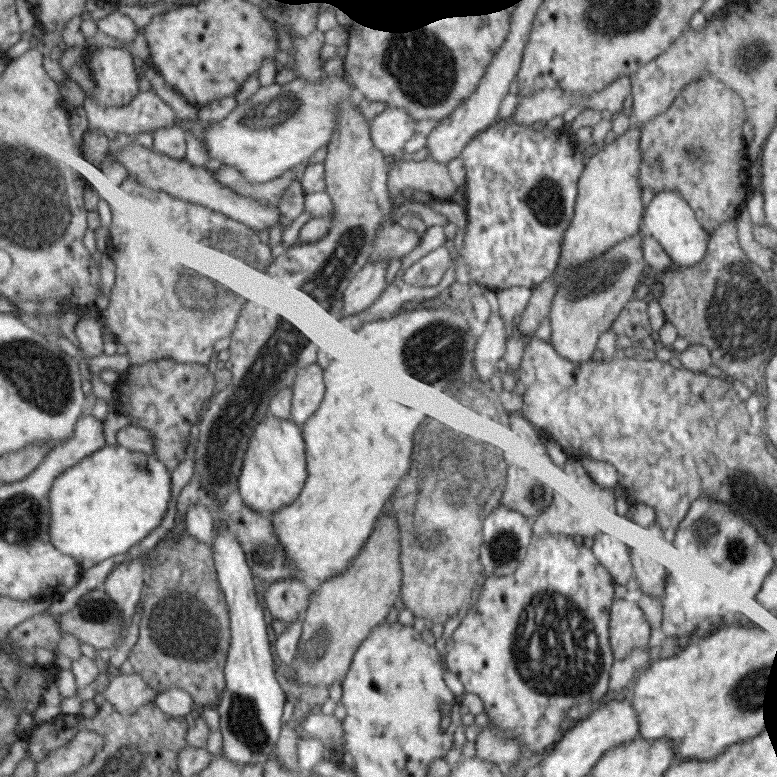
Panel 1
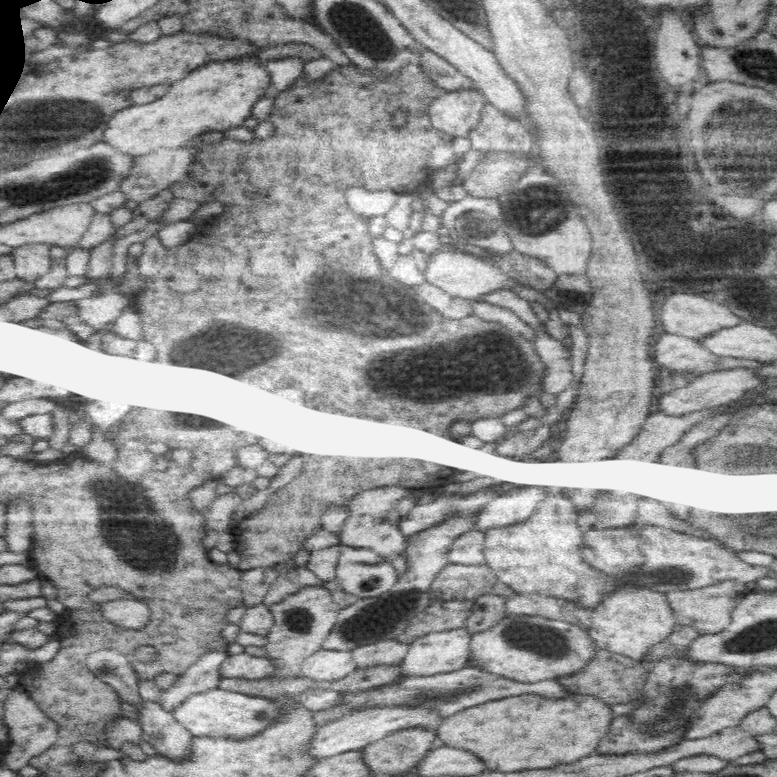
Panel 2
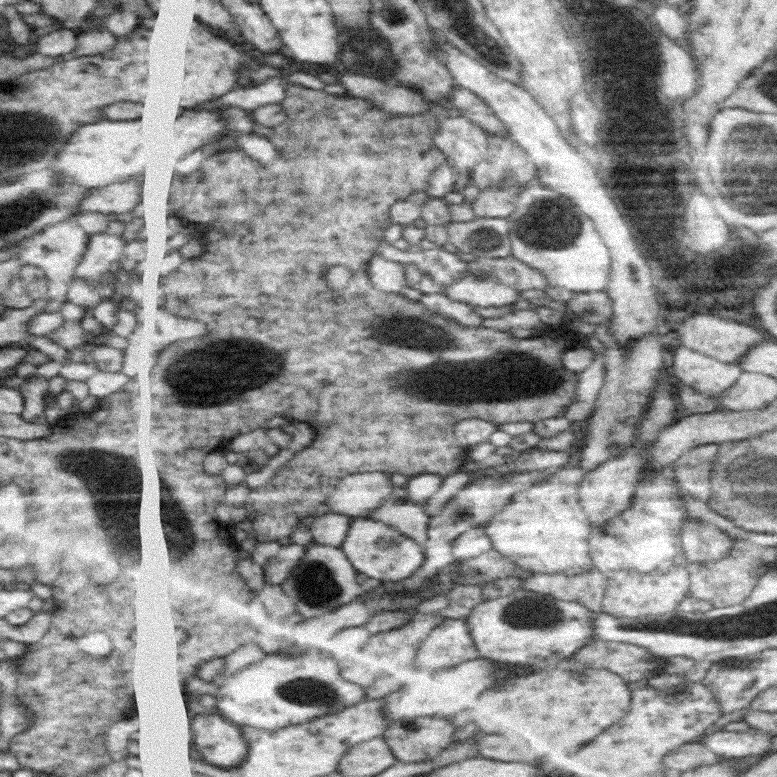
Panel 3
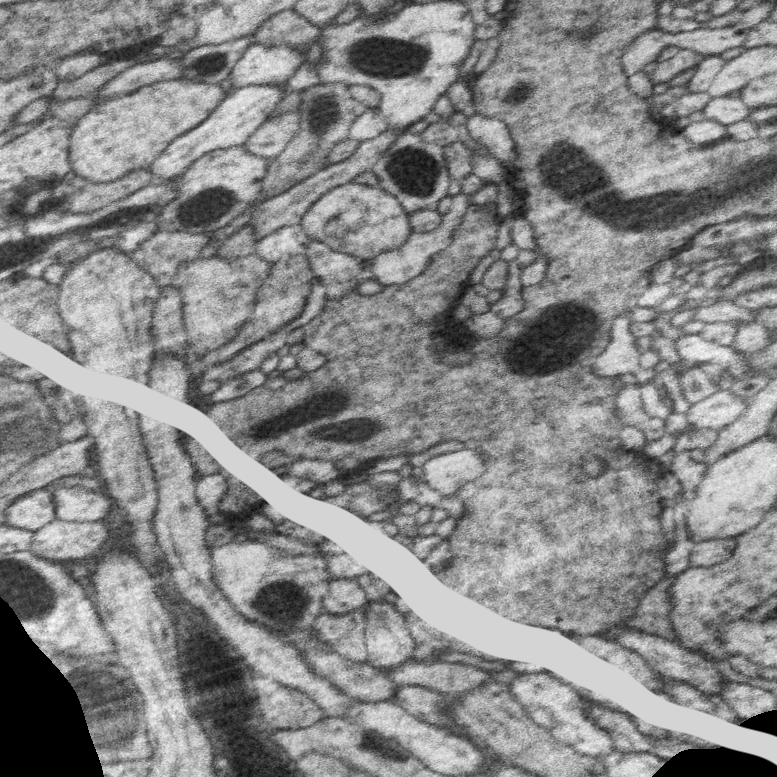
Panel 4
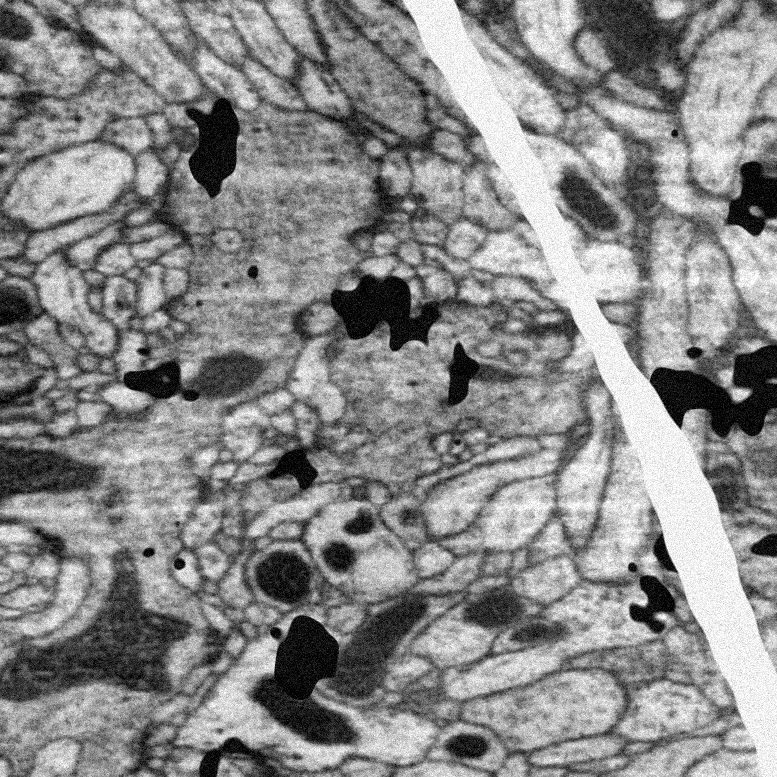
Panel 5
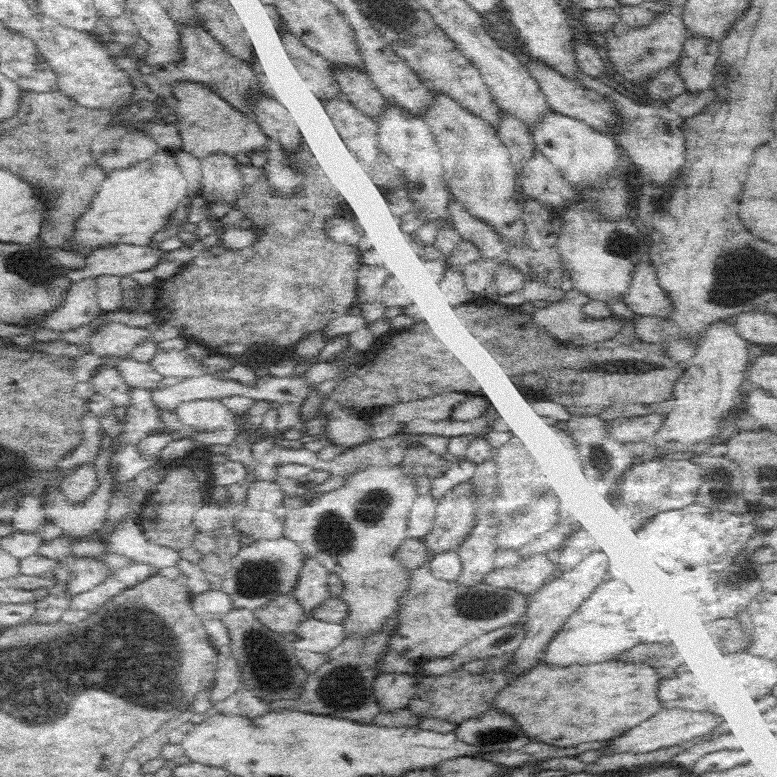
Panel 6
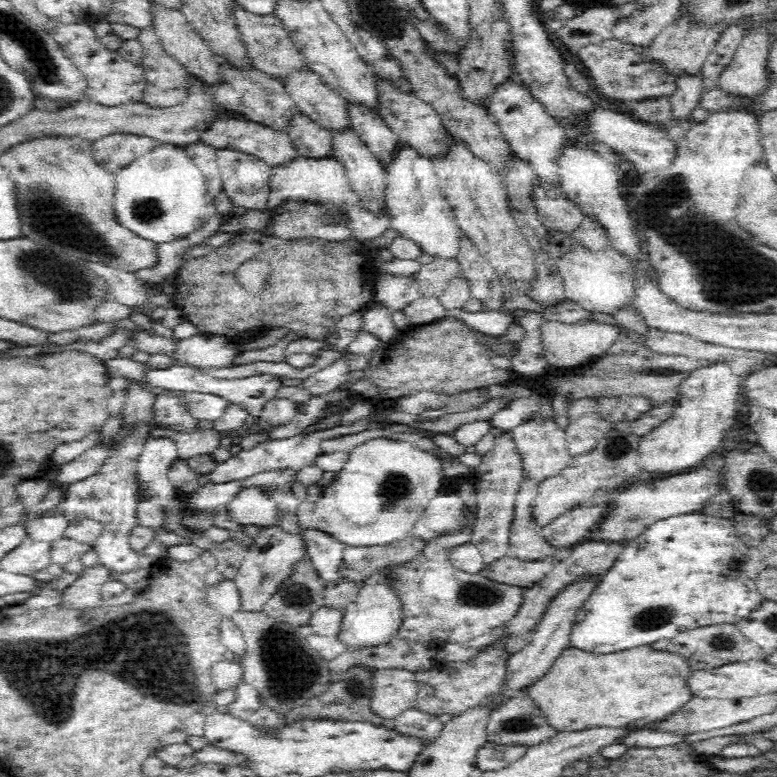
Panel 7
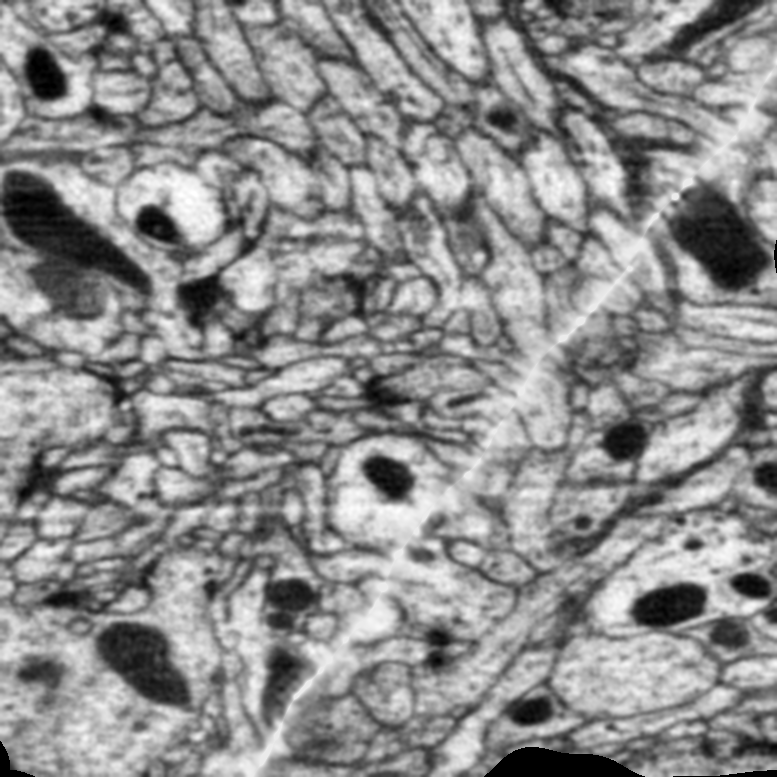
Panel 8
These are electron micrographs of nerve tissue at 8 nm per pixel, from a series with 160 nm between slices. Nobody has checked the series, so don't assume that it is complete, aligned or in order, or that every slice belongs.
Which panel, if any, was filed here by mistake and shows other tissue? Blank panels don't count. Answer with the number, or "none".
1

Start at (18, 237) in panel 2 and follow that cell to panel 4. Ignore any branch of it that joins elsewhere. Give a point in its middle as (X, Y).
(713, 411)

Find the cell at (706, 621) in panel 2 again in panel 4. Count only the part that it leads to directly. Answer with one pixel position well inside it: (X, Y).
(25, 311)

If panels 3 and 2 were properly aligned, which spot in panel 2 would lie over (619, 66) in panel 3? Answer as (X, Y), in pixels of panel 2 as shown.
(616, 51)

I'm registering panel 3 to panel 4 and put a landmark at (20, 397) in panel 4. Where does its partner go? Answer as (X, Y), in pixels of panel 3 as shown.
(741, 503)

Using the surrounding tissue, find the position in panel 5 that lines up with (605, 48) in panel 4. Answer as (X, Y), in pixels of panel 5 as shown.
(72, 640)

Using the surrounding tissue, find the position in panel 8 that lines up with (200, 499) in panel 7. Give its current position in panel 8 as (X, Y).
(195, 505)

